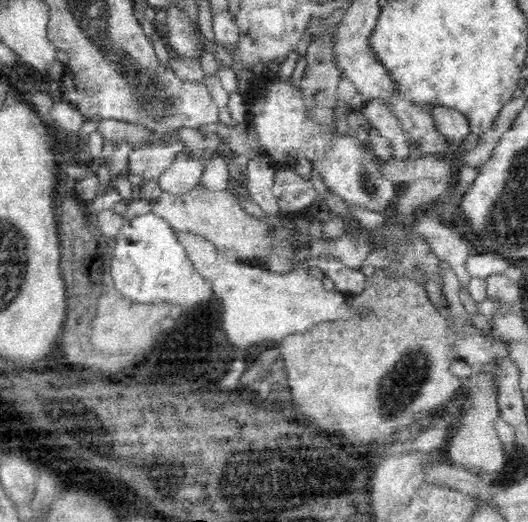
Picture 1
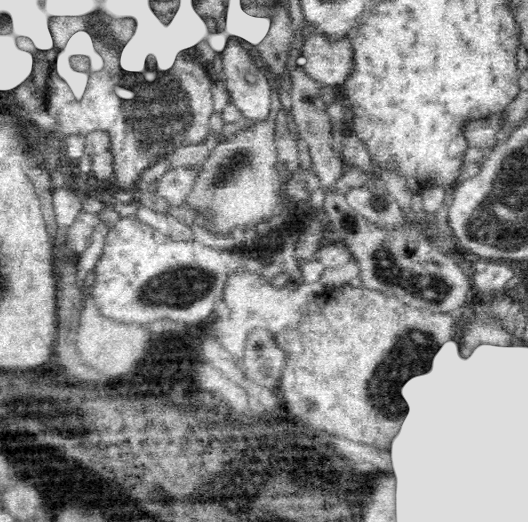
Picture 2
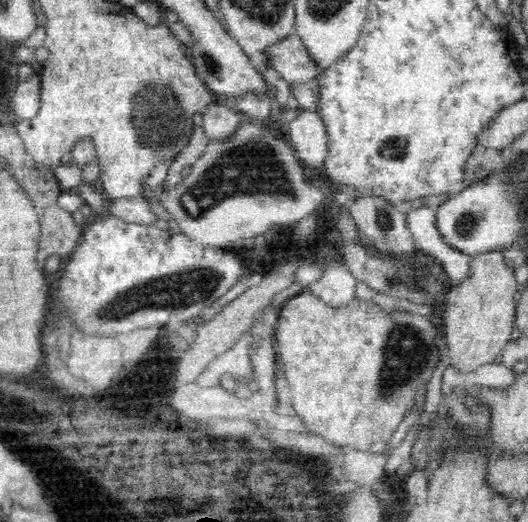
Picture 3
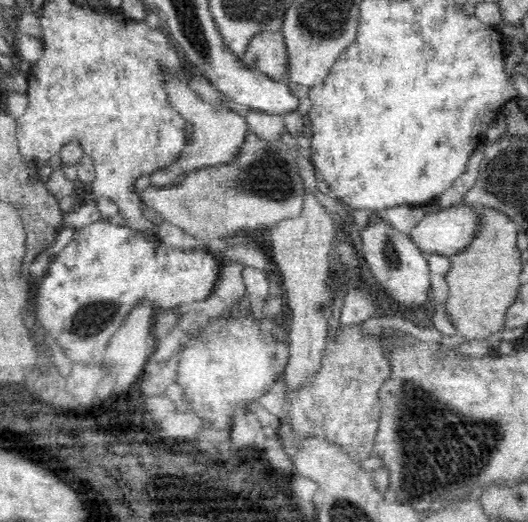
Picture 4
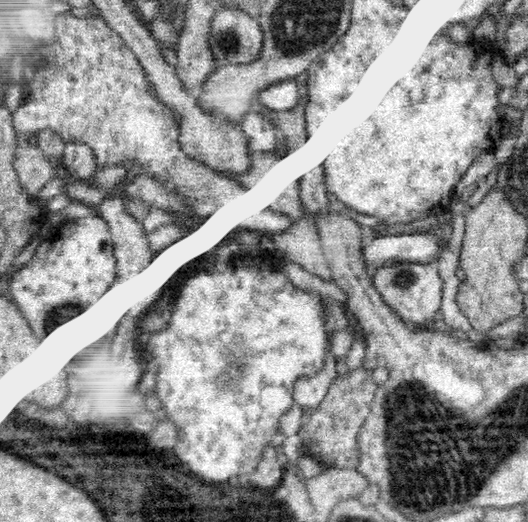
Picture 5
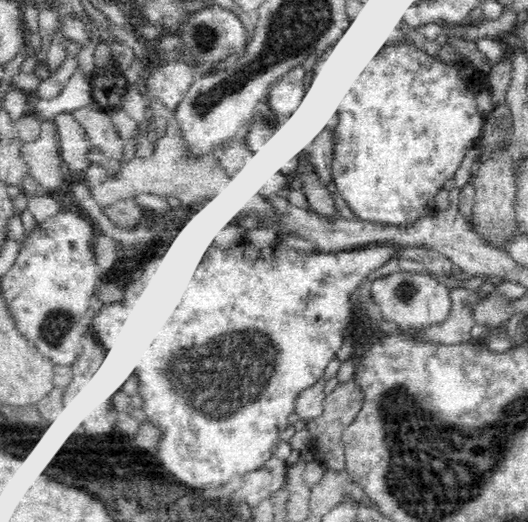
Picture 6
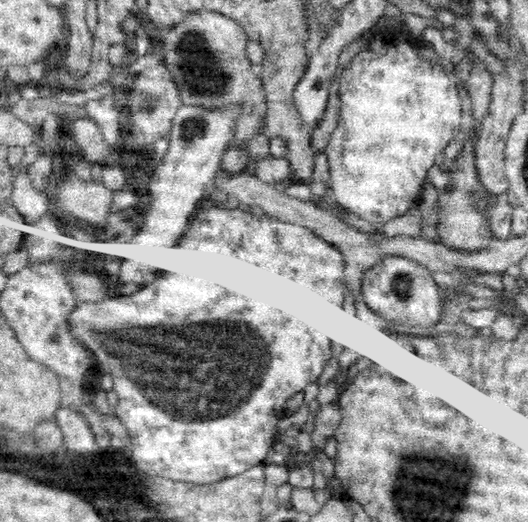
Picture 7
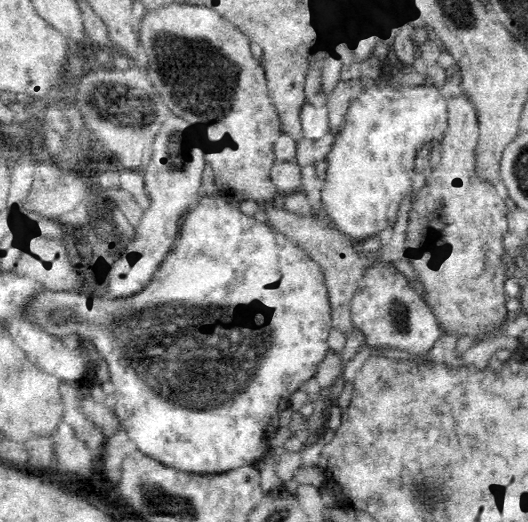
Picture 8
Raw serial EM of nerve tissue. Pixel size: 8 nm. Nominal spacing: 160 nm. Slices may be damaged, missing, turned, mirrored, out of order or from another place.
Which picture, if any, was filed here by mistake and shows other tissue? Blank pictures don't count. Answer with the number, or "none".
none

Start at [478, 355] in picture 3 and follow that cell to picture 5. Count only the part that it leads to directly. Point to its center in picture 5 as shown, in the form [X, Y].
[496, 236]

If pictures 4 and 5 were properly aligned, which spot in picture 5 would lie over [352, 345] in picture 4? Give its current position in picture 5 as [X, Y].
[359, 352]

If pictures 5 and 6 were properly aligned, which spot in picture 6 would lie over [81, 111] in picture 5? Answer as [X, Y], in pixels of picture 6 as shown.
[77, 110]

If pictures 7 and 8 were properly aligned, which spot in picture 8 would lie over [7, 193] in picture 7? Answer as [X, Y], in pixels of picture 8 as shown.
[5, 197]

